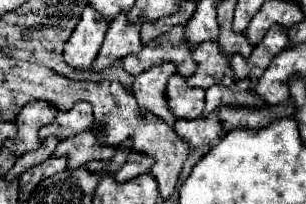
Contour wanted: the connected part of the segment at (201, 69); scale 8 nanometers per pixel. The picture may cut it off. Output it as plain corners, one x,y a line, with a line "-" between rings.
203,41
195,47
193,59
197,61
197,71
187,79
189,85
207,89
215,83
231,85
235,81
229,57
219,51
217,41

